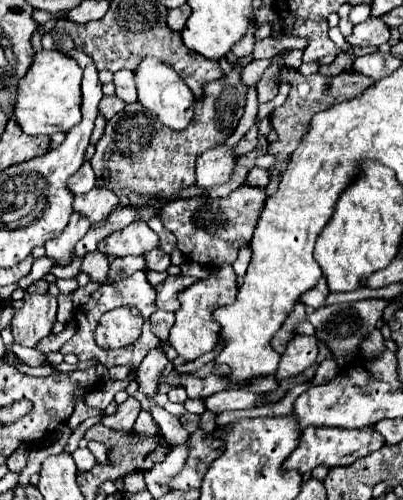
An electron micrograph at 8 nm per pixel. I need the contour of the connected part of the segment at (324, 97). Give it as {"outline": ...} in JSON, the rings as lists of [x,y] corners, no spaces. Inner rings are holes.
{"outline":[[[283,68],[281,70],[281,78],[279,80],[289,80],[291,82],[291,92],[287,96],[287,100],[273,110],[271,114],[271,126],[273,130],[277,132],[277,142],[269,144],[267,152],[275,156],[277,164],[273,164],[267,172],[271,178],[279,178],[281,172],[287,168],[287,160],[291,156],[291,152],[299,146],[303,134],[307,132],[309,128],[309,122],[311,118],[321,112],[321,110],[327,110],[335,104],[335,100],[351,100],[355,96],[359,96],[363,90],[367,90],[371,84],[373,84],[373,78],[365,76],[365,74],[359,74],[355,70],[347,70],[347,72],[341,72],[337,76],[323,76],[323,74],[313,74],[313,76],[301,76],[297,70],[291,70],[291,68]]]}

